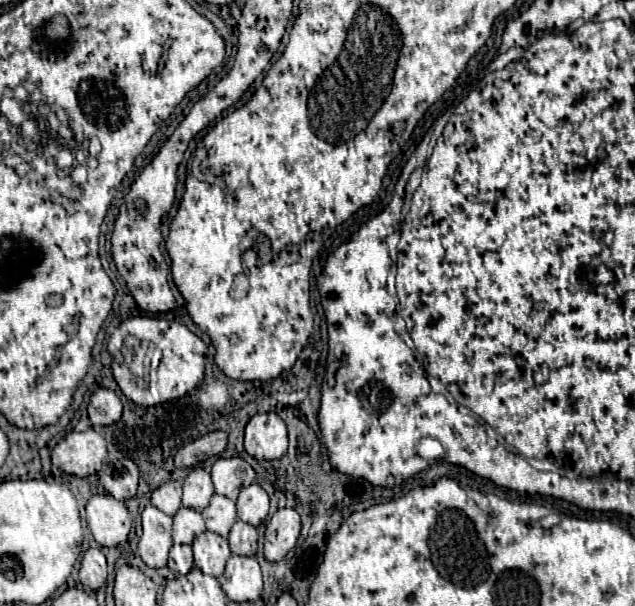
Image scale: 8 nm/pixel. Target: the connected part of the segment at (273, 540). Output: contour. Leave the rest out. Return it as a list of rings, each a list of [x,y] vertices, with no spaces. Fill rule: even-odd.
[[[280,508],[266,524],[264,556],[268,562],[282,560],[300,536],[300,516],[292,508]]]

